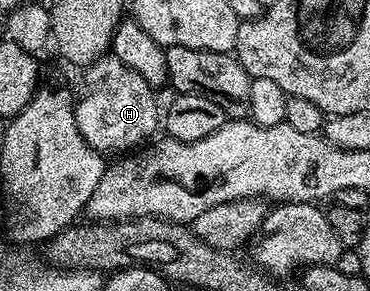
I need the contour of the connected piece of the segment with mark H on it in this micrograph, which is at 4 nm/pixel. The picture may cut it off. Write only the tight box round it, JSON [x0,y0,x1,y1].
[74,56,161,154]

